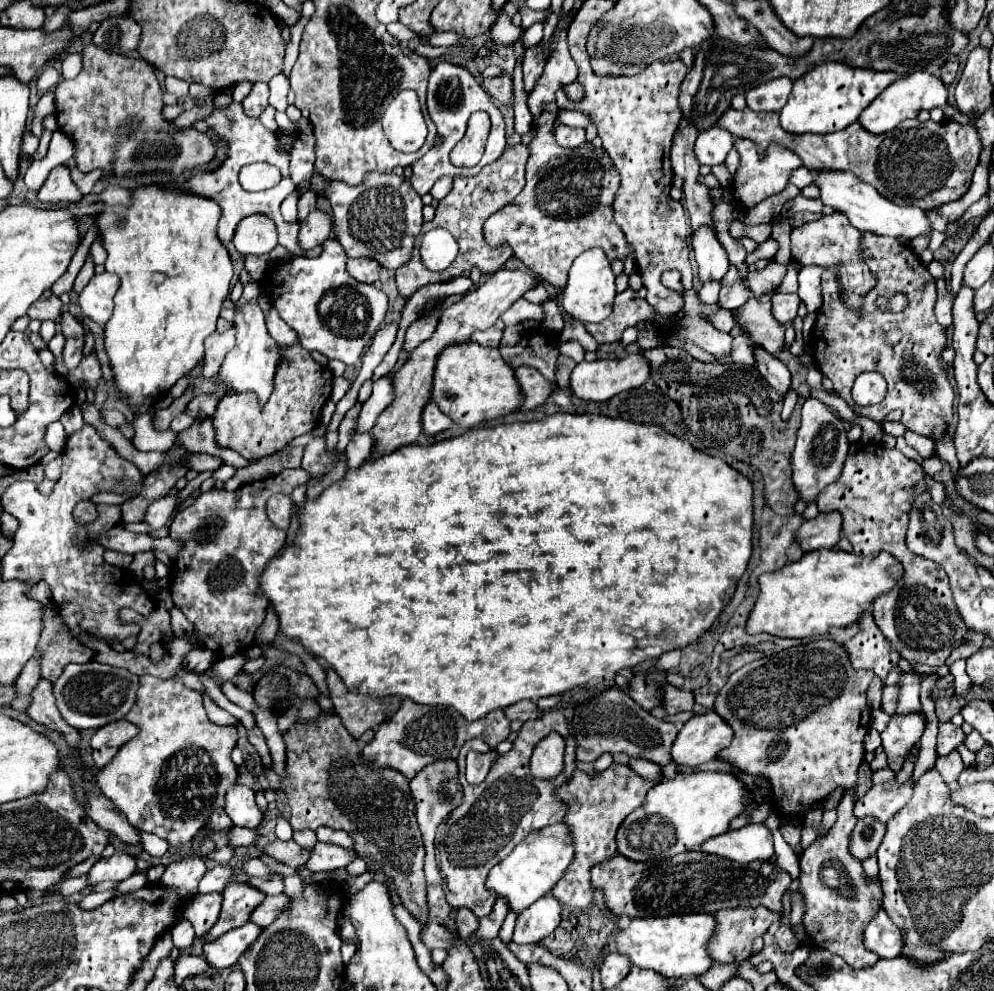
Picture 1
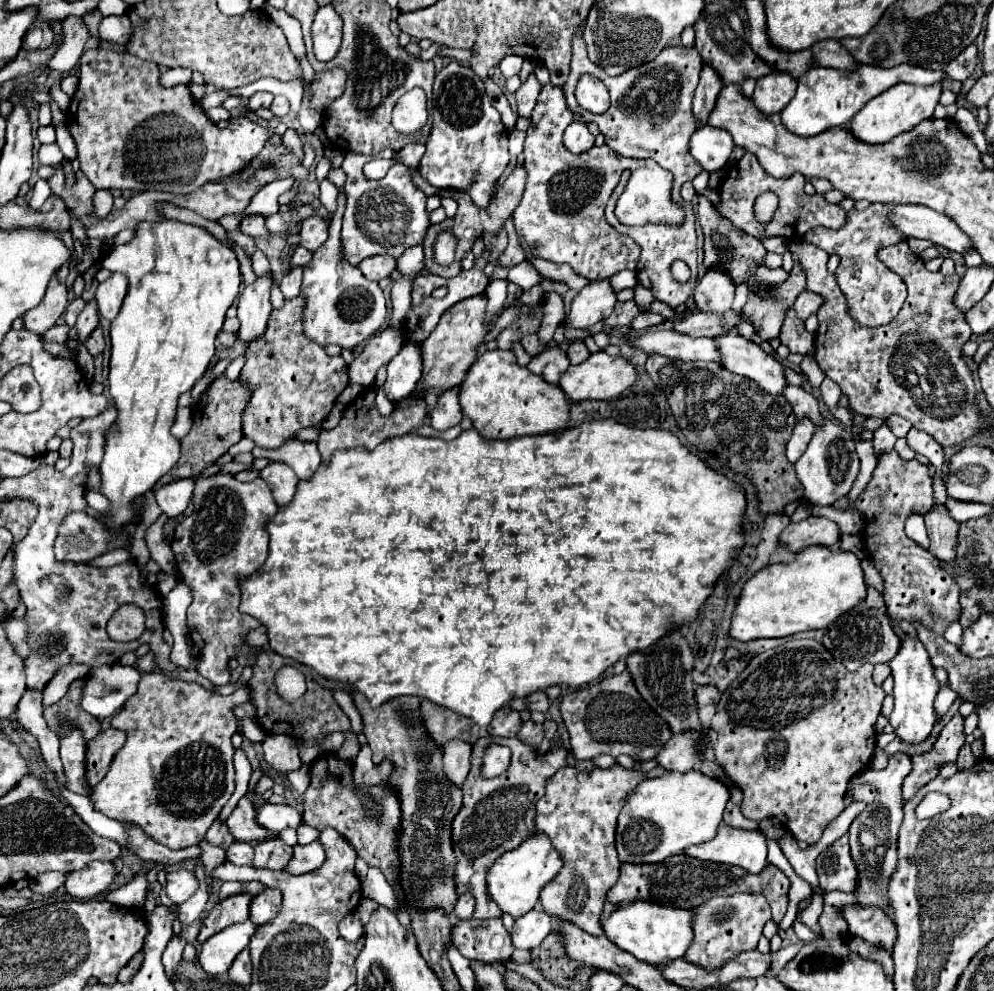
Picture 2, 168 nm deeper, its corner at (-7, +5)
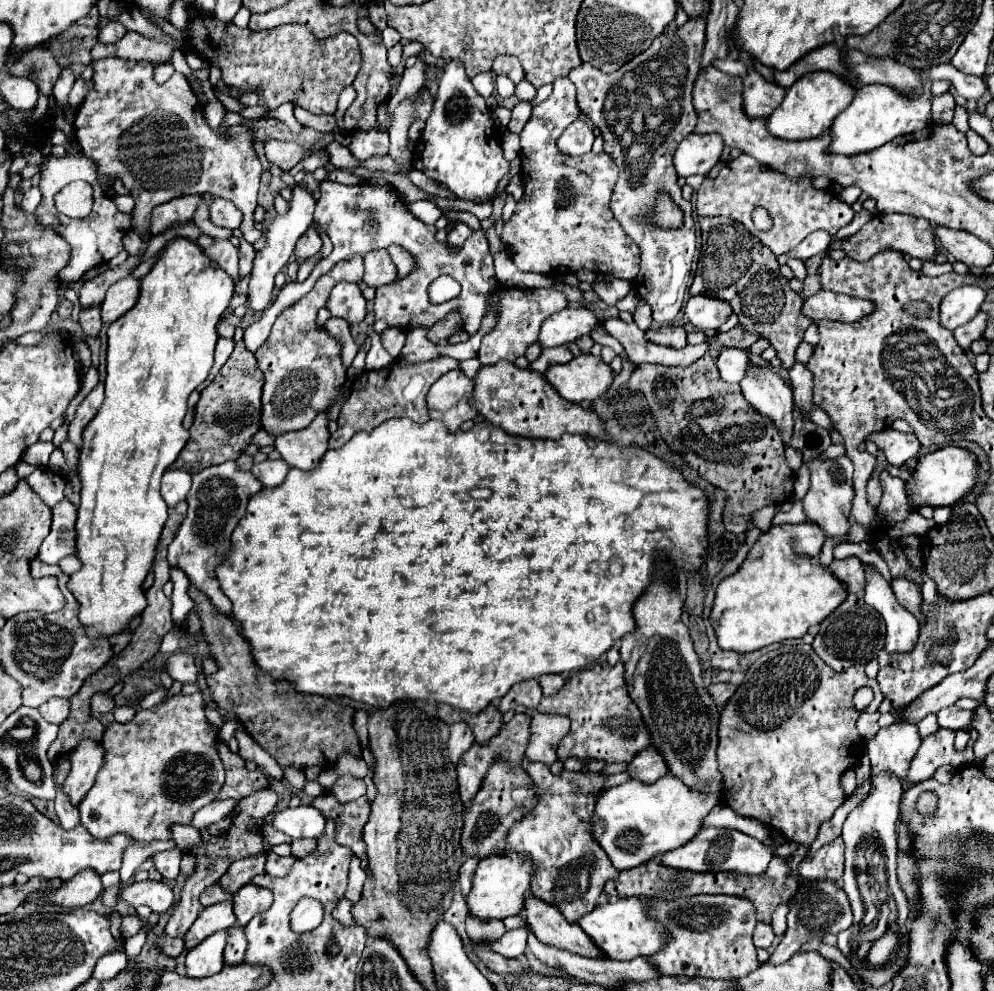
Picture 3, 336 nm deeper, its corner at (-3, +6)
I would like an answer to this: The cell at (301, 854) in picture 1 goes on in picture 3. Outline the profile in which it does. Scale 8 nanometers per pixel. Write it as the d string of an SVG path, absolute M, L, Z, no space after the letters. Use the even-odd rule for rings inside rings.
M263 852L263 856L251 856L247 860L235 860L235 864L231 864L227 874L221 876L219 884L229 892L237 892L243 884L251 882L253 876L265 872L265 860L267 860L265 856L267 852Z

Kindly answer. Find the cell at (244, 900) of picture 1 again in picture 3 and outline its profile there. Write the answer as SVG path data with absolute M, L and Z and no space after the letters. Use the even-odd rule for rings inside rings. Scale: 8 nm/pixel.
M219 902L213 906L207 906L201 910L199 918L193 922L189 932L185 934L185 946L195 948L199 942L203 942L207 936L211 936L217 930L235 926L235 914L231 902Z

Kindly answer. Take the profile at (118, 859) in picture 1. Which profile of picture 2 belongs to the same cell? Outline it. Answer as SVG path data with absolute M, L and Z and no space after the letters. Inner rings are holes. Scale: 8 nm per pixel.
M91 861L81 871L69 873L65 881L67 895L77 901L89 901L109 889L115 877L115 865L109 861Z

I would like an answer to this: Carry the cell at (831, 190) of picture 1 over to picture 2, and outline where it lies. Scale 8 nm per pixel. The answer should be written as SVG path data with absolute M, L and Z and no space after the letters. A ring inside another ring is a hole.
M899 205L891 207L891 221L907 237L927 239L939 247L945 247L955 253L967 253L975 245L967 233L963 233L949 217L935 213L923 205Z

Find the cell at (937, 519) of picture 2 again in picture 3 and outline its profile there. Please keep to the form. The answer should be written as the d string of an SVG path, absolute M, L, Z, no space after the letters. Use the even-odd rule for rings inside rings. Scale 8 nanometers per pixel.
M911 512L911 520L907 520L907 524L903 524L903 526L905 526L905 534L907 536L911 532L915 532L917 536L923 536L923 534L929 532L929 528L935 526L935 520L927 520L919 512Z

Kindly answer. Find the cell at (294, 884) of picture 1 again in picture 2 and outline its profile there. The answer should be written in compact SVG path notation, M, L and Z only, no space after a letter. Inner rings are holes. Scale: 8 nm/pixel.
M233 843L227 849L227 861L235 865L251 865L253 863L253 847L247 843Z

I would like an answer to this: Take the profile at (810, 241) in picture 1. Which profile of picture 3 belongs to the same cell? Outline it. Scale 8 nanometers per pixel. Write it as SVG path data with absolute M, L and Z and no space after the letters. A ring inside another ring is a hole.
M877 214L873 216L857 234L849 236L847 240L833 240L829 244L831 250L843 250L849 258L853 260L869 260L873 254L887 250L887 248L895 248L901 252L907 252L913 258L921 258L921 260L929 260L935 256L935 236L931 232L931 224L927 220L919 220L915 216L907 216L907 214Z

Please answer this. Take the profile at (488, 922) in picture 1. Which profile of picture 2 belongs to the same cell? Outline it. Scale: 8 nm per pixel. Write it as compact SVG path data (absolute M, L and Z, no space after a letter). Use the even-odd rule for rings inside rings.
M501 919L459 921L453 927L453 945L463 957L481 963L509 961L513 955L513 945Z

